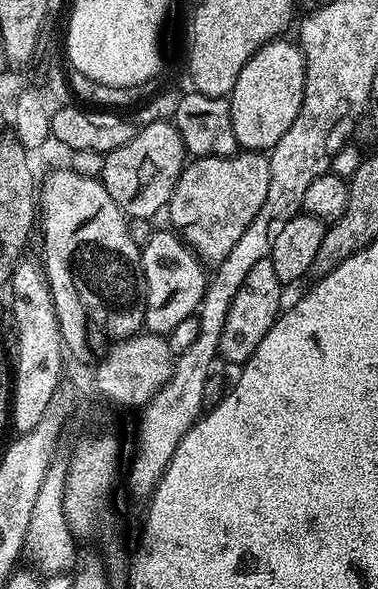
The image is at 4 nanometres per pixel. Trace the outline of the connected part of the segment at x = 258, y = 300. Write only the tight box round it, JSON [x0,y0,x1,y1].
[219,258,282,365]

